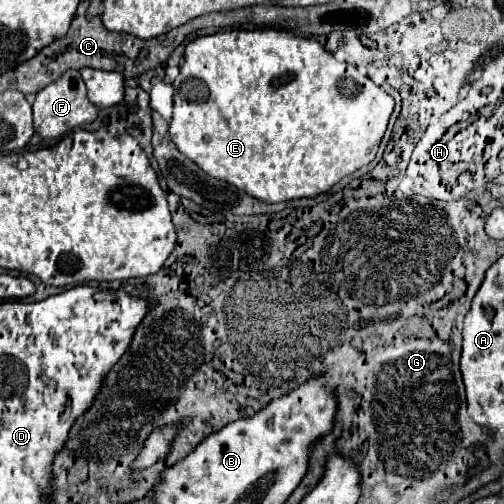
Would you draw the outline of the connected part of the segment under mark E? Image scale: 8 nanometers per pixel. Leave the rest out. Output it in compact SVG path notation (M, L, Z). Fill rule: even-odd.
M233 29L233 31L219 31L219 33L205 35L205 37L191 41L185 47L185 63L177 79L173 81L173 87L175 87L175 109L173 109L173 117L169 125L169 135L175 147L187 159L197 163L207 175L227 181L235 185L237 189L247 191L247 195L265 203L281 203L281 201L291 201L291 199L301 199L301 197L317 197L329 191L343 177L355 173L359 167L369 165L375 159L377 147L383 139L383 133L387 129L389 117L395 107L393 97L385 89L375 85L367 75L359 73L357 67L349 63L339 63L319 41L297 37L293 33L285 33L277 29L255 29L255 31Z

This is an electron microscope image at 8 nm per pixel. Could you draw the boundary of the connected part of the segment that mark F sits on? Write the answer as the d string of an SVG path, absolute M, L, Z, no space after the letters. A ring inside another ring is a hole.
M75 69L65 71L57 81L53 81L45 89L41 89L37 93L35 103L33 103L33 119L35 119L35 131L41 137L49 137L49 139L61 137L67 131L71 131L73 127L95 121L97 107L87 99L87 91L85 91L85 83L81 79L81 73Z

